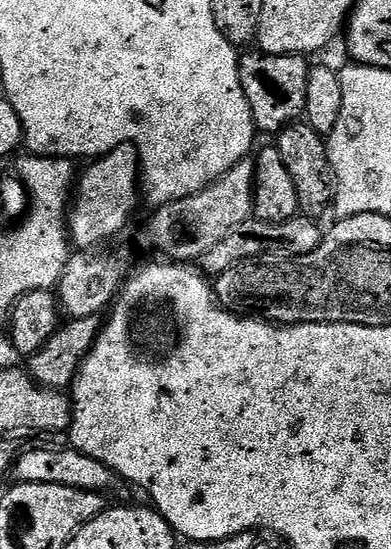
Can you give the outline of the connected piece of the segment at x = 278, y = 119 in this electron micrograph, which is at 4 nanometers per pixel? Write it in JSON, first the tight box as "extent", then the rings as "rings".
{"extent":[239,53,311,133],"rings":[[[262,53],[244,54],[239,69],[239,80],[245,93],[245,101],[251,110],[251,119],[260,132],[278,133],[294,124],[306,109],[306,81],[311,67],[301,55],[286,56],[285,61],[273,61]]]}

